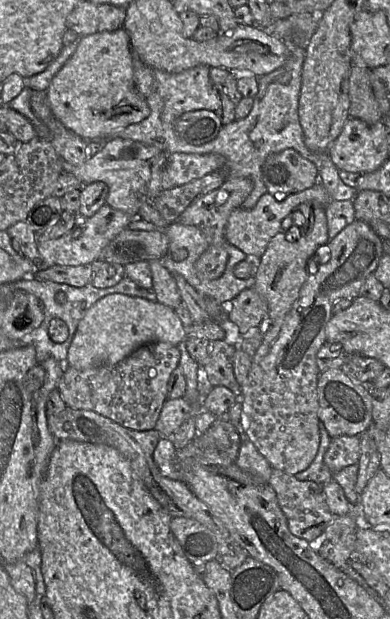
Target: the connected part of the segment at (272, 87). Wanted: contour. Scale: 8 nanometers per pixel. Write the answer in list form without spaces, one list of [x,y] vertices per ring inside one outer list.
[[[306,39],[282,40],[288,49],[285,63],[278,69],[258,77],[258,92],[254,97],[254,104],[249,115],[244,119],[236,119],[225,124],[217,137],[204,145],[188,146],[177,145],[171,141],[155,141],[155,146],[166,154],[193,153],[219,154],[225,159],[225,173],[227,179],[249,178],[253,182],[253,190],[243,201],[241,207],[252,209],[258,200],[267,191],[262,180],[262,165],[266,158],[285,149],[294,149],[304,158],[313,162],[318,170],[319,181],[334,201],[353,200],[357,189],[347,186],[339,175],[339,169],[332,162],[327,152],[315,153],[307,148],[304,141],[304,132],[300,124],[299,98],[302,86],[302,71],[306,54]]]

